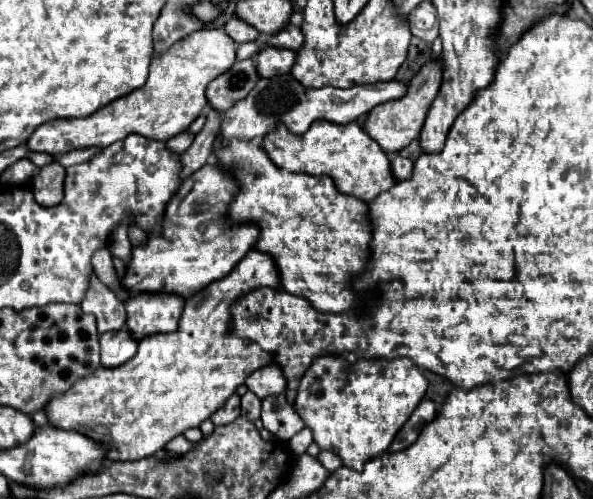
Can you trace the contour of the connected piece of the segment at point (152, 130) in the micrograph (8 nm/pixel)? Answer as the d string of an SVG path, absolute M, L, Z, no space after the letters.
M200 29L188 37L176 41L168 51L154 55L150 63L150 75L144 87L132 91L132 95L120 97L114 103L98 109L92 117L76 121L50 121L40 125L26 141L28 151L62 155L74 149L108 147L114 141L122 141L136 133L154 141L168 141L186 131L190 123L200 117L208 105L206 87L220 73L228 71L236 61L236 43L224 33L224 29Z

